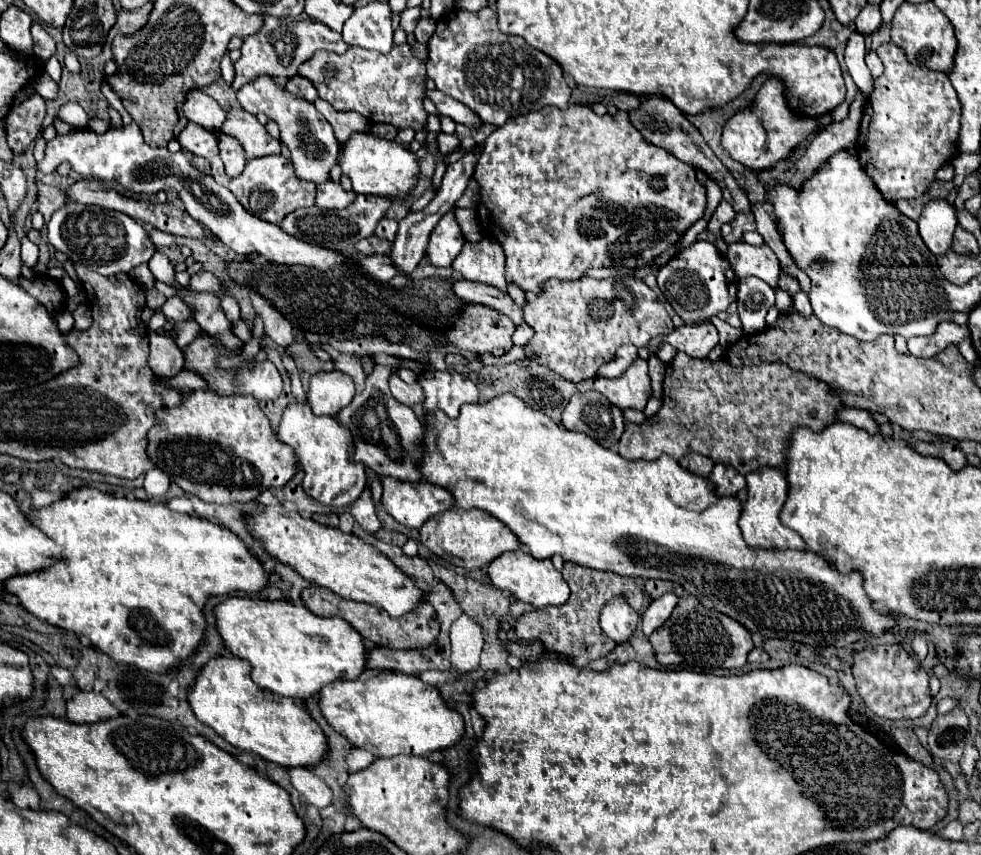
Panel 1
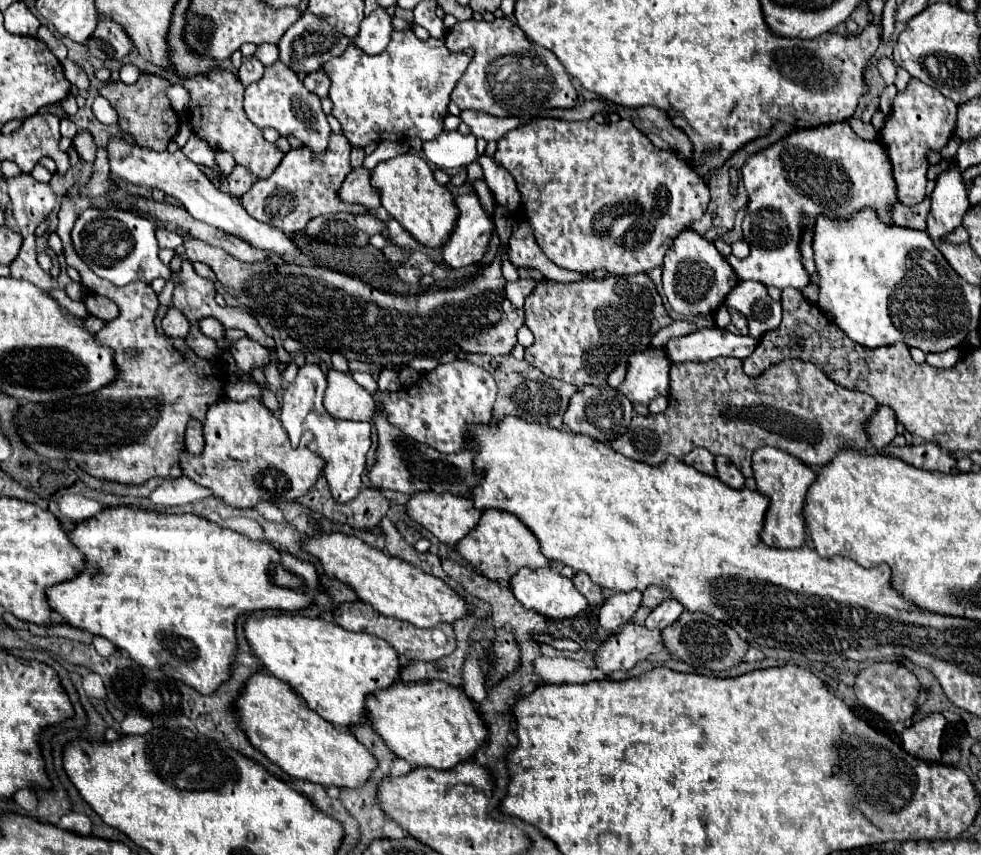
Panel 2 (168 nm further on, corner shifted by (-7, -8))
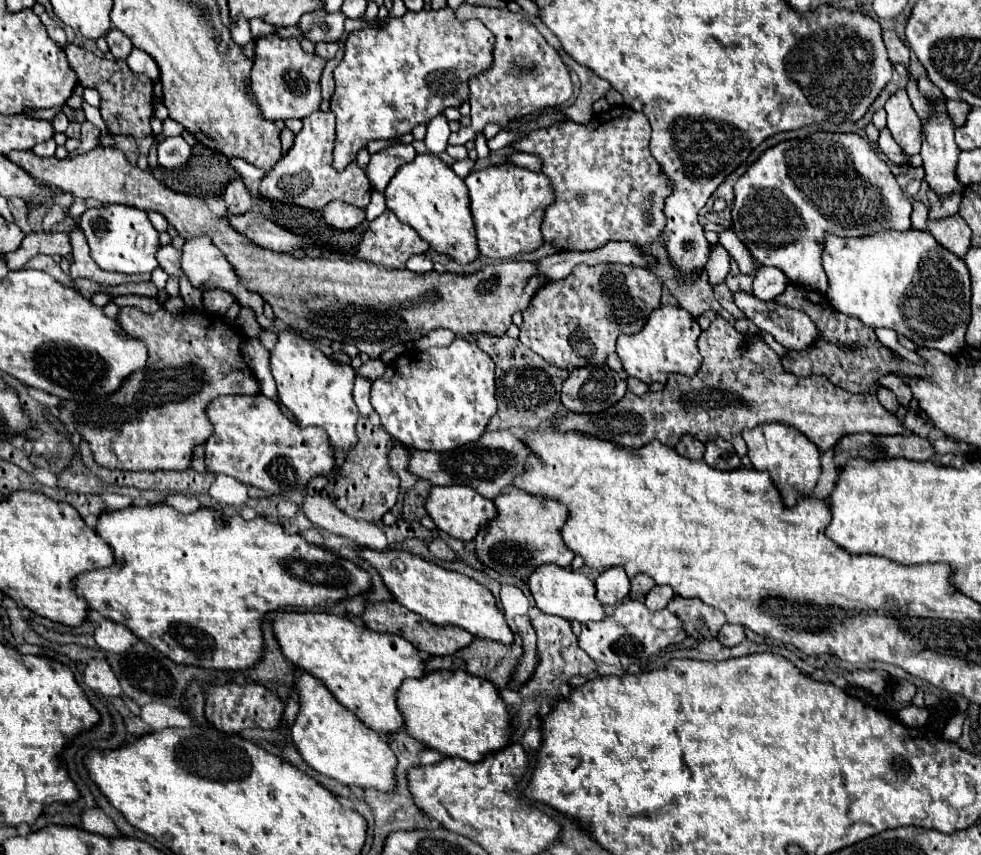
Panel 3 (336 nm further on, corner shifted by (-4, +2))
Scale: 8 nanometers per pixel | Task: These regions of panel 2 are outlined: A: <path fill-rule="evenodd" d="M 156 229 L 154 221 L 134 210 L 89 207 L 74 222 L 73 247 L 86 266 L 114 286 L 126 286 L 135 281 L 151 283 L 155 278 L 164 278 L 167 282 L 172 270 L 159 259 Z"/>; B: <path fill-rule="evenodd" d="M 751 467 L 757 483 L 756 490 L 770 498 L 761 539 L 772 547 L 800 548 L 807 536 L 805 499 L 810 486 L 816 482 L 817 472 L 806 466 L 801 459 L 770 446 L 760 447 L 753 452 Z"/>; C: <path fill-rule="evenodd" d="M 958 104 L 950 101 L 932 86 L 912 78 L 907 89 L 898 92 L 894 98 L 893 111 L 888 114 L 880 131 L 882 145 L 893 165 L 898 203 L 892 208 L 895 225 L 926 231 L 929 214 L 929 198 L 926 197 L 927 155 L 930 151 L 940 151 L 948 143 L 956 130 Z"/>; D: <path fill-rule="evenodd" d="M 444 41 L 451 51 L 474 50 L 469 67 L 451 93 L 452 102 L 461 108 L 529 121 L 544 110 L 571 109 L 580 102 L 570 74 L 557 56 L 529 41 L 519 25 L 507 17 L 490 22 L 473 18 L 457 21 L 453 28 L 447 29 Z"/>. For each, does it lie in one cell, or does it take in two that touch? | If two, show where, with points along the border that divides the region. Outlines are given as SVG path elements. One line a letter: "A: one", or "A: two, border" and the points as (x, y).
A: one
B: one
C: two, border (924, 199), (913, 205), (898, 202)
D: one

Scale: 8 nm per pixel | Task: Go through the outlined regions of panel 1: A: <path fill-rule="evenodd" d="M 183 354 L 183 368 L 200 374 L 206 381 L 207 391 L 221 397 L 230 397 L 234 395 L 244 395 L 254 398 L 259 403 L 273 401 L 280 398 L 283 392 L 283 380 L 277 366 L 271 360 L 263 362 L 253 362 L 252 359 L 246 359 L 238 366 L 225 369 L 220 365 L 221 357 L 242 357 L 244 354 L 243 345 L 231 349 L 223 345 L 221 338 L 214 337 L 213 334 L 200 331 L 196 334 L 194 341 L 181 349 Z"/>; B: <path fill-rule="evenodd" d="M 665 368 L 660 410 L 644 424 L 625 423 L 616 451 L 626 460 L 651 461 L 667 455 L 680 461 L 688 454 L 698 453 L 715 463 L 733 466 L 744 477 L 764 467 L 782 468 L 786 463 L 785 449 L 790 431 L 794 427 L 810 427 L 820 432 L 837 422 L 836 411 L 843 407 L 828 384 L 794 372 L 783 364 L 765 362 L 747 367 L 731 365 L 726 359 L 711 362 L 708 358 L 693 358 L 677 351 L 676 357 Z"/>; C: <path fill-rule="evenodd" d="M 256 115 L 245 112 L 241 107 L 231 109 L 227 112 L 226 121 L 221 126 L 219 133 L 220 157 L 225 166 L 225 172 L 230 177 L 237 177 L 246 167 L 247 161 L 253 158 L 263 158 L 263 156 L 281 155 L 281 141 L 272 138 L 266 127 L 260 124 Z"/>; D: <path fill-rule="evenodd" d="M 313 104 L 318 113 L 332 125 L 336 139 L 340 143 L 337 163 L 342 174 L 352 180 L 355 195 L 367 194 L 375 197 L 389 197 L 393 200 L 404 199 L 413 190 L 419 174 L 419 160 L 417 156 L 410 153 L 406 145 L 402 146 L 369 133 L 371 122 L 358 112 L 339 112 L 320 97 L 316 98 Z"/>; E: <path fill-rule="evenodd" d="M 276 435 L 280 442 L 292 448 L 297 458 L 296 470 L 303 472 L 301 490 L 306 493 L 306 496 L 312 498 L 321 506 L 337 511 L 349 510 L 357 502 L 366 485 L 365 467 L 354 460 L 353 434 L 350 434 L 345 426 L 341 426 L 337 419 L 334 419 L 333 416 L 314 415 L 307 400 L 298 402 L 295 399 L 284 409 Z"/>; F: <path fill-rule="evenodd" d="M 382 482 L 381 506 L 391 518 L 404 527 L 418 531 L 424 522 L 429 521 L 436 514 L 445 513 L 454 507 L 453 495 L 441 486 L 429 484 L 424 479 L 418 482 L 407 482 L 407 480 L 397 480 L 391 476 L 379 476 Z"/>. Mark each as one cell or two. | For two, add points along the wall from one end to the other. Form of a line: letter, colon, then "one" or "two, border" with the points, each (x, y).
A: one
B: one
C: two, border (222, 132), (231, 134), (241, 144), (247, 160)
D: two, border (368, 131), (357, 130), (352, 132), (340, 144)
E: one
F: one

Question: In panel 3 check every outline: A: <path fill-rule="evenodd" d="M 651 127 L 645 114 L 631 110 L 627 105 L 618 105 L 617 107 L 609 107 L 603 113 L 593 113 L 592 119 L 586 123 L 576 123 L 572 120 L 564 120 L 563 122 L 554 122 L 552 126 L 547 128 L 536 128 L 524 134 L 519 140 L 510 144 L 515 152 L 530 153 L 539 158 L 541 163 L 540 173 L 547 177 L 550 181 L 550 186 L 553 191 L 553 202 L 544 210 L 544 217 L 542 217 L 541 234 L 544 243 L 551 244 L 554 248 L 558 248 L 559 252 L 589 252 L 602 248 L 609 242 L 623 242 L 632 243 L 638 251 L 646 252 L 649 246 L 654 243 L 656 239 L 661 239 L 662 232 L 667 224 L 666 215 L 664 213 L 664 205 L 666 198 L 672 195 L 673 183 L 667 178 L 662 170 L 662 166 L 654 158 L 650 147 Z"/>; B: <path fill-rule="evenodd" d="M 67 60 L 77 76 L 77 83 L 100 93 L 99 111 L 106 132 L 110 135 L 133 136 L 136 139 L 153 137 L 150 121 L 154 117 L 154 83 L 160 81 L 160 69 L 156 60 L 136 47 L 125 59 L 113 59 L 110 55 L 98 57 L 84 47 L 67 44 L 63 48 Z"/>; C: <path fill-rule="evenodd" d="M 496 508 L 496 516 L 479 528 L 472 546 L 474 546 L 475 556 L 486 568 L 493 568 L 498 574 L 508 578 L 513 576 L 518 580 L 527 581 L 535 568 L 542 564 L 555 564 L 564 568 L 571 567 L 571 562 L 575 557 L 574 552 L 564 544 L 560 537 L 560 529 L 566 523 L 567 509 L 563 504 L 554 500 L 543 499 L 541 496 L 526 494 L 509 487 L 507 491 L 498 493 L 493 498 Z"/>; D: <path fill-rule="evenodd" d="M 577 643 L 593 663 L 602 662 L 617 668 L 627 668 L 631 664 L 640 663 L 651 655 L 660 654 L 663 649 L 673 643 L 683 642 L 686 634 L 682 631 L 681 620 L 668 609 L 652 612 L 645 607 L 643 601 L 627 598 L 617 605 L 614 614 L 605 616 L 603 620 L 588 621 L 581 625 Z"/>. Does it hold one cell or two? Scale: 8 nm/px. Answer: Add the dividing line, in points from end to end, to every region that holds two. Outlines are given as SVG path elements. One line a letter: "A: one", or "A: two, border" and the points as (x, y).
A: one
B: two, border (125, 59), (125, 63), (134, 72), (145, 74), (153, 81)
C: one
D: one

